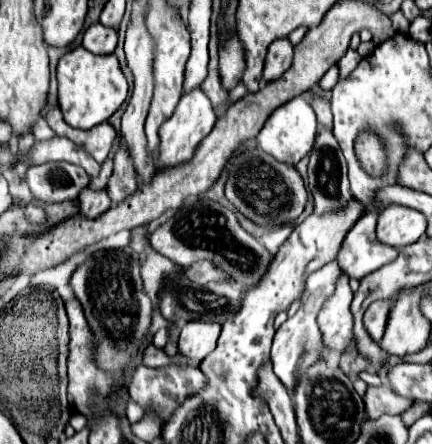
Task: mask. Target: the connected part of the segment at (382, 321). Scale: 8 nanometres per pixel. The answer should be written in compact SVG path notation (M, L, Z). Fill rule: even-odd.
M376 300L364 312L364 326L374 342L380 342L384 336L390 306L392 306L392 300Z

